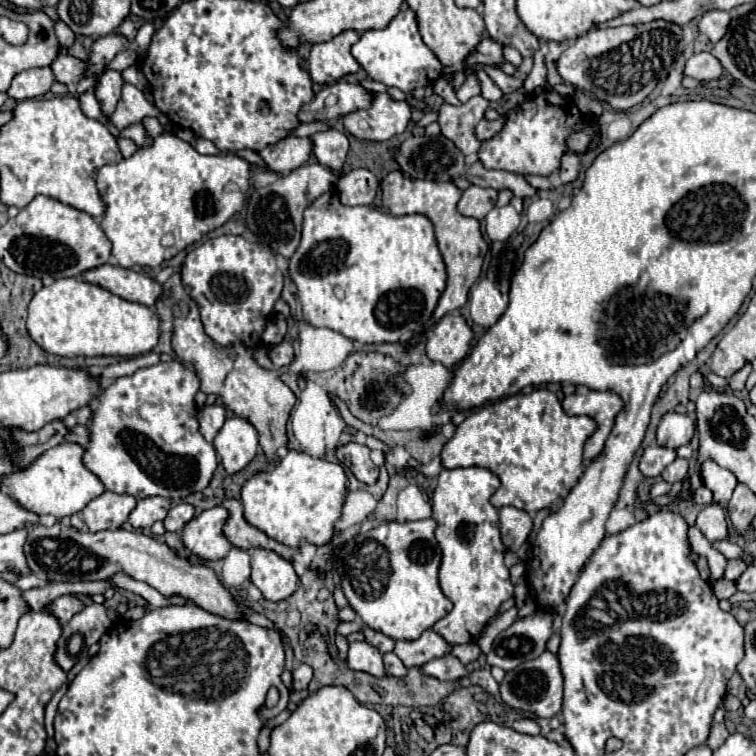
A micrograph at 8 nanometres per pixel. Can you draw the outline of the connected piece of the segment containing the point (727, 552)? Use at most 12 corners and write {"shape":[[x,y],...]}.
{"shape":[[713,542],[727,560],[739,558],[745,564],[753,564],[749,552],[733,542]]}

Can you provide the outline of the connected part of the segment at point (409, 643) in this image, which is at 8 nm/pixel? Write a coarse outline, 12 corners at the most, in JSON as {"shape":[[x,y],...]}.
{"shape":[[435,630],[417,640],[397,640],[393,652],[407,668],[449,654]]}

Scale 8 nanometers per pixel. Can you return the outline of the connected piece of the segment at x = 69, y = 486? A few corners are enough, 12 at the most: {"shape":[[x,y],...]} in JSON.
{"shape":[[69,442],[1,486],[21,508],[65,518],[105,490]]}

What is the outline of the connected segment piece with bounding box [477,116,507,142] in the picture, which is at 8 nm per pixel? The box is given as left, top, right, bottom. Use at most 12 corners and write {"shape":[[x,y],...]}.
{"shape":[[505,116],[495,122],[481,120],[477,138],[481,142],[491,140],[505,124]]}

